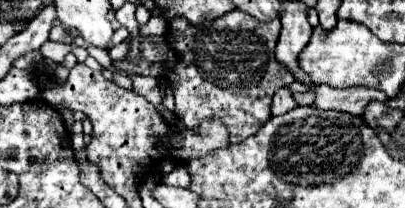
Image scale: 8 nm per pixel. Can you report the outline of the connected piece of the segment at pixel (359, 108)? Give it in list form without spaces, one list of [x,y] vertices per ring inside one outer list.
[[[316,86],[316,102],[312,104],[318,110],[342,110],[354,116],[364,114],[364,106],[372,100],[386,102],[388,96],[382,90],[370,88],[330,88],[330,86]]]

